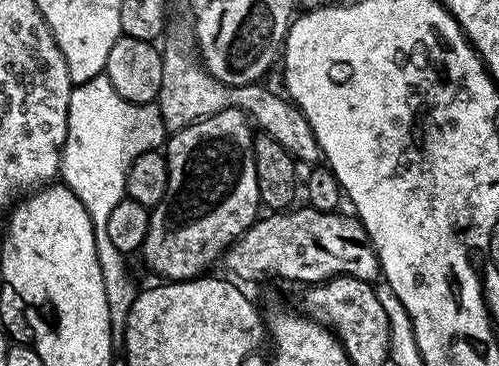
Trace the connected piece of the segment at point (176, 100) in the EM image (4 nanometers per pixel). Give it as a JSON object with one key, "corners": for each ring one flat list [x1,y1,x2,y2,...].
{"corners":[[178,43,163,44,161,55,160,91,156,104,169,132,178,132,200,118,210,117,222,110,241,109,255,124,260,123,261,132,276,139,301,164,314,165,321,160,321,149,307,117,281,94,276,95,261,82,242,85,220,83,196,61,194,63]]}

